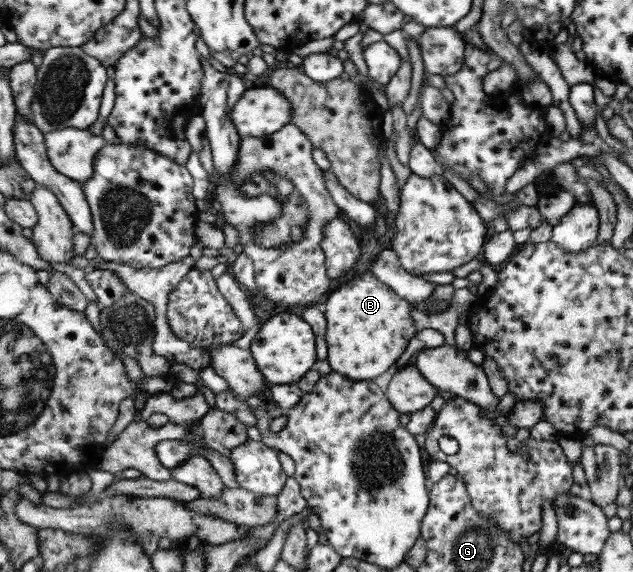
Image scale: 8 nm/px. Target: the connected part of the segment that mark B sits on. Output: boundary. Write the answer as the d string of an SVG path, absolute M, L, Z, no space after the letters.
M367 271L341 283L326 302L326 315L329 321L329 363L334 371L354 381L374 381L387 373L403 358L411 341L420 331L413 318L415 305L400 293L395 293L392 285L381 281L377 274Z

